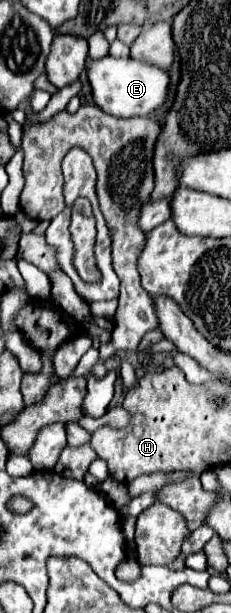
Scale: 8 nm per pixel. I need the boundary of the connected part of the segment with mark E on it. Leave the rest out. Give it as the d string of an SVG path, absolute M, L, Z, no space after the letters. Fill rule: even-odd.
M104 57L104 59L90 59L86 61L86 75L88 83L92 87L94 103L114 117L136 117L136 115L150 115L158 107L164 105L168 95L168 73L136 59L116 59L116 57Z

